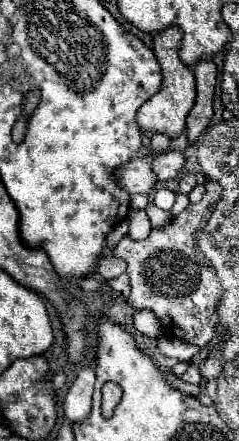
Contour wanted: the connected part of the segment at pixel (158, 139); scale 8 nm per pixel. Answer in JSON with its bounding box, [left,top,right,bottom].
[152,133,172,153]

